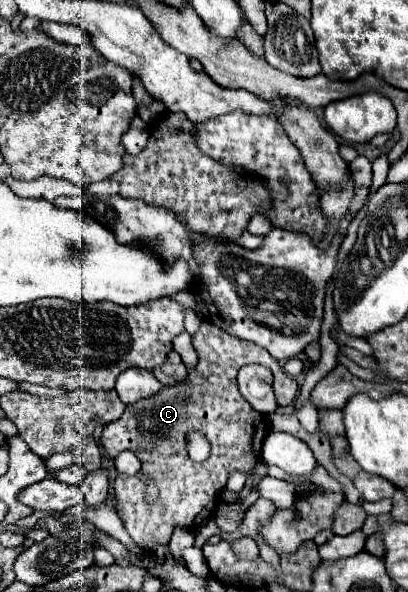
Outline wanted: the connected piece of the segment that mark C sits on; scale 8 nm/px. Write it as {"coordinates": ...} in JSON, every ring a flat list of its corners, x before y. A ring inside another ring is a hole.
{"coordinates":[[203,321,199,331,193,335,193,347,199,355,199,361,195,367,187,369,187,377,183,383,163,387,157,395,147,397,135,405,127,405,125,413,117,419,111,421,103,427,101,433,101,447,109,457,119,455,121,451,133,451,141,459,141,471,137,475,119,475,119,481,115,483,115,509,125,523,125,529,129,531,133,543,141,551,155,551,157,547,167,547,171,541,171,535,175,527,185,527,185,529,197,529,203,521,213,517,217,499,221,491,225,489,225,483,231,473,243,471,251,473,257,465,257,447,255,447,255,433,263,433,265,427,257,427,259,421,265,421,261,413,257,413,239,393,237,389,237,371,243,365,249,363,261,363,267,369,271,369,275,381,273,381,273,391,277,397,279,407,287,407,295,395,297,395,297,381,293,375,285,373,279,363,263,349,261,345,253,345,253,341,243,341,239,337,233,337,219,329,217,325,211,325,209,321],[189,431,201,431,207,435,211,443,211,453,203,463,195,463,189,453,187,453,187,433],[147,479,153,481,159,489,157,501,149,503,145,499,145,489,147,489]]}

